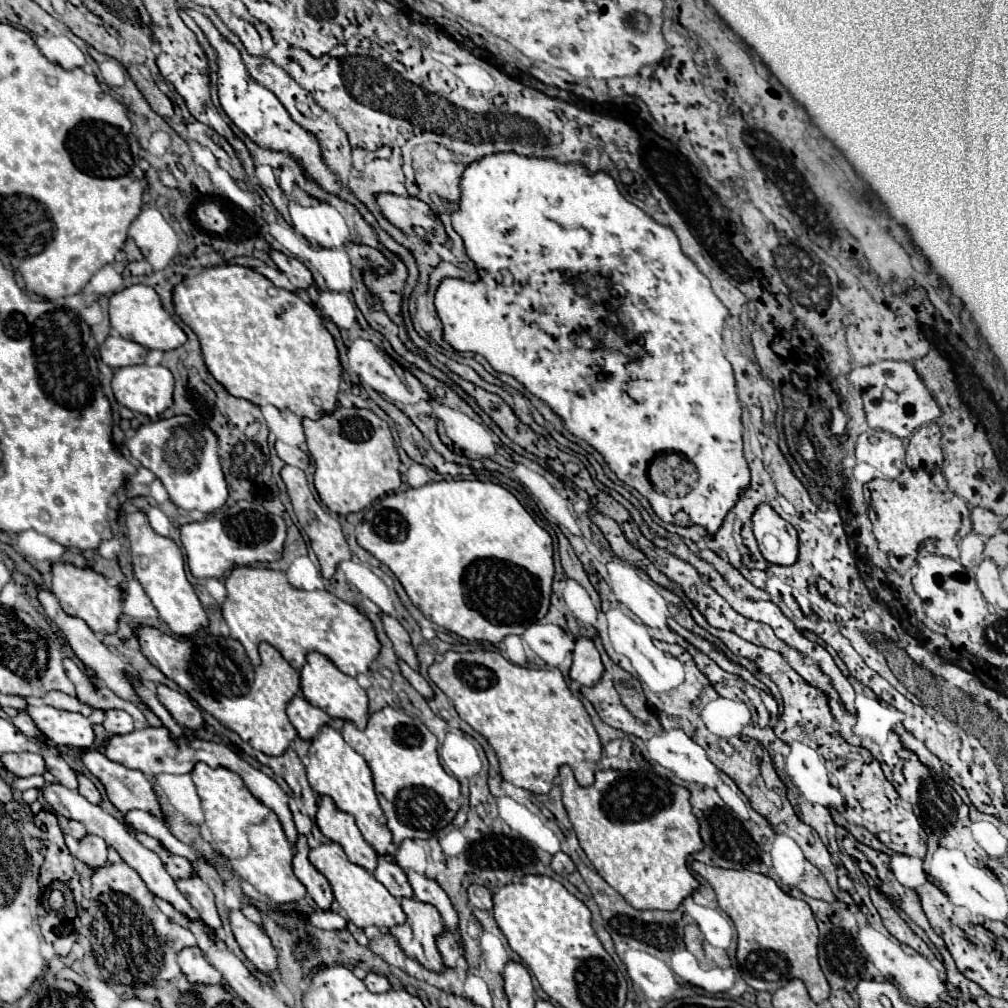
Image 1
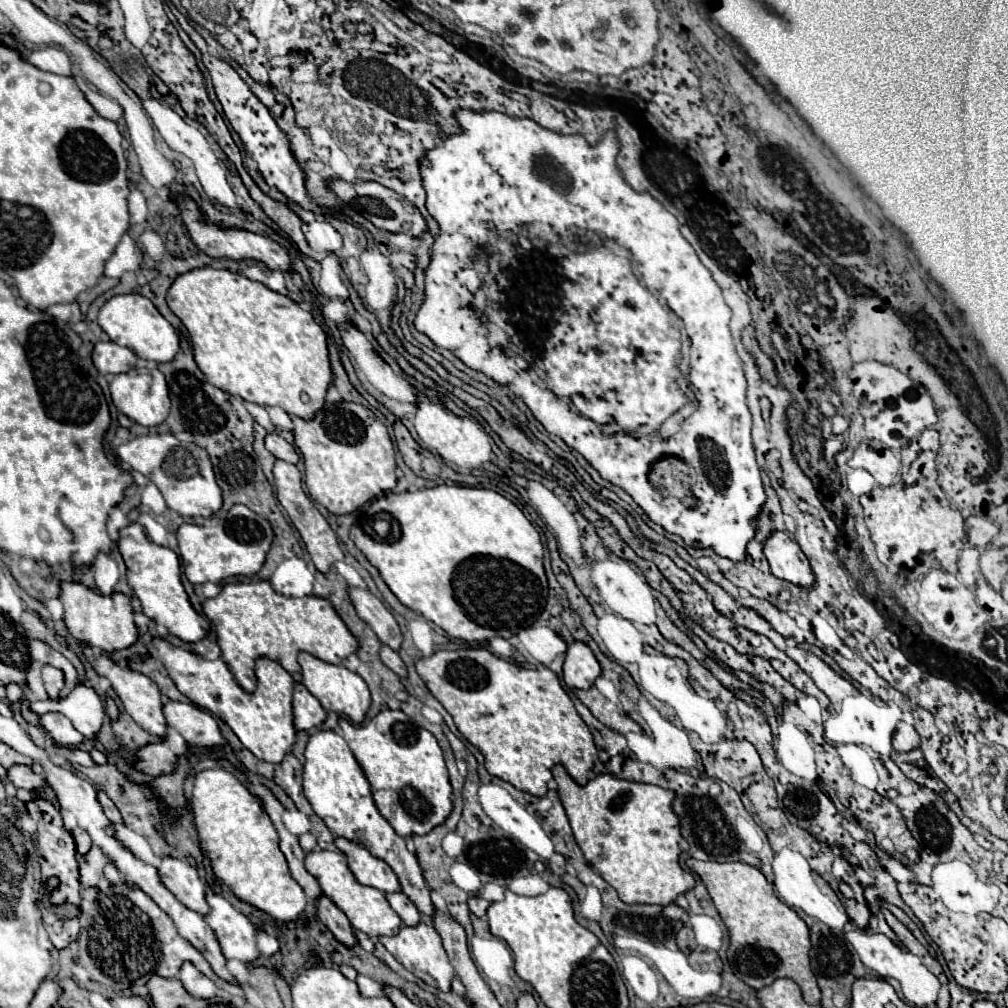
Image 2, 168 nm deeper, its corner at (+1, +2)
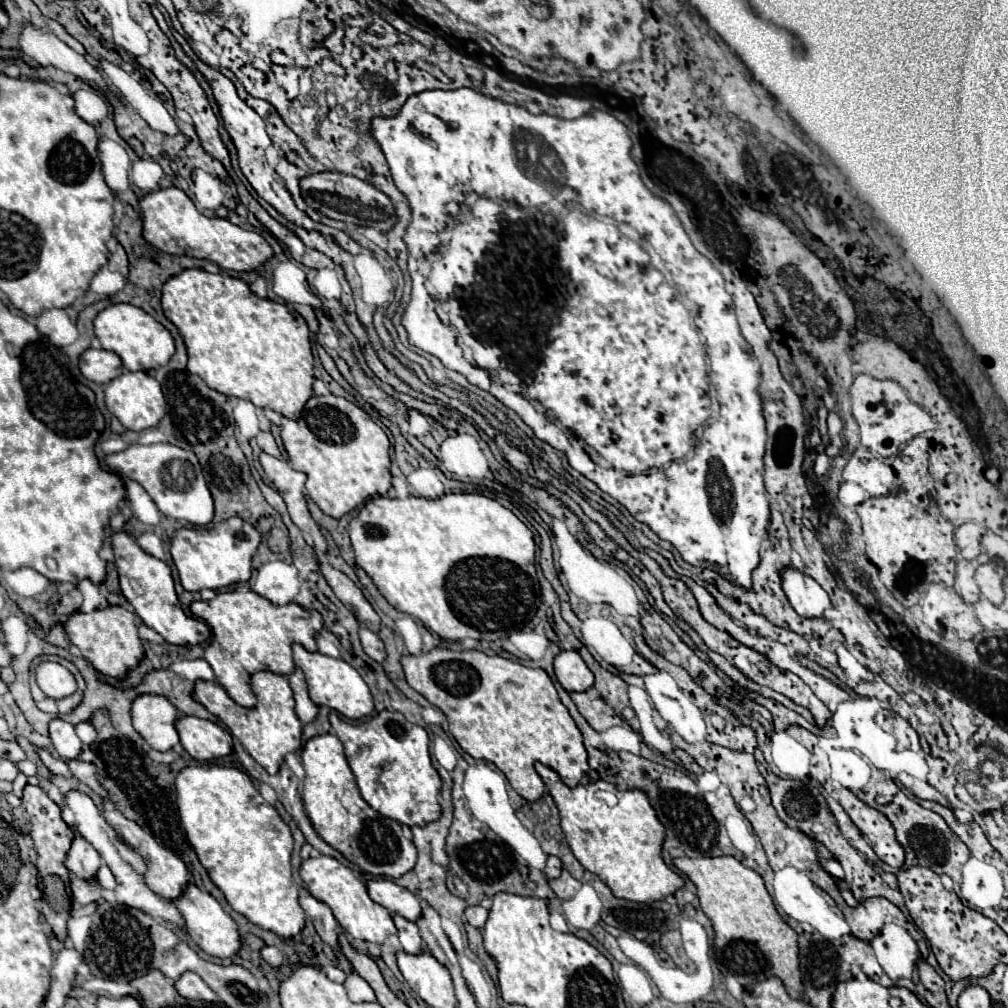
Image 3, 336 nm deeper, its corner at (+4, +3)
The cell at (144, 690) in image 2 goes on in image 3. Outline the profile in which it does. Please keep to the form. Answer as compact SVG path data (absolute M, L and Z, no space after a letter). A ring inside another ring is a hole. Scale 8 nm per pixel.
M139 696L133 702L133 726L159 752L171 750L179 742L175 722L179 712L163 696Z

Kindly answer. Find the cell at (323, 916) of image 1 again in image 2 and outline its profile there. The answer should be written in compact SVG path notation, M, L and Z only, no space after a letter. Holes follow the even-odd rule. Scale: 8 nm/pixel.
M420 921L414 927L402 925L402 929L398 931L398 935L392 937L380 937L378 939L408 971L412 971L416 977L420 977L422 981L426 981L432 987L438 987L442 991L450 989L450 981L454 977L454 969L448 961L448 955L444 951L444 945L440 941L438 931L428 923L428 921Z

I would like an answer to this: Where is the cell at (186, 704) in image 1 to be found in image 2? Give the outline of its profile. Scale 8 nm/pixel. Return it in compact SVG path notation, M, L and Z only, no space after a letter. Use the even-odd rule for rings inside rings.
M180 701L164 703L164 717L168 727L176 729L190 745L214 747L224 743L214 717L192 703Z

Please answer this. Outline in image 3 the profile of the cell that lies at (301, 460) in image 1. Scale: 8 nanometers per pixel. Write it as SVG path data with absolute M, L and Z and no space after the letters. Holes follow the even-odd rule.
M259 432L259 434L257 434L257 444L259 444L259 448L261 448L263 452L267 452L267 454L271 454L271 456L275 456L275 458L283 458L283 454L281 454L281 450L277 448L271 432Z

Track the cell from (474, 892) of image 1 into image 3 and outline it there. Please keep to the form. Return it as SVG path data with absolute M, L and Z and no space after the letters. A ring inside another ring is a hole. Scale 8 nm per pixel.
M469 906L467 910L465 910L465 920L471 924L471 926L475 926L475 928L483 928L485 926L485 922L487 922L487 910L483 908L483 906Z

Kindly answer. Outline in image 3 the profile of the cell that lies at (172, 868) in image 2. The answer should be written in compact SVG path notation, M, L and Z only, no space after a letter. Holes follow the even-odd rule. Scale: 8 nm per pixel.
M105 810L103 812L103 816L105 816L105 820L111 824L111 828L117 832L117 838L121 840L121 842L125 842L127 846L131 846L137 854L141 854L141 858L143 858L143 862L145 862L145 866L147 866L147 872L145 872L145 876L143 876L143 880L145 880L145 884L155 892L155 894L161 894L161 896L165 896L165 898L177 898L179 894L181 894L181 890L183 890L183 886L189 882L189 872L187 872L187 866L185 866L185 862L177 856L177 854L173 854L171 850L167 850L165 846L161 846L149 832L145 832L139 824L135 824L133 820L127 820L121 812L117 812L117 810Z

